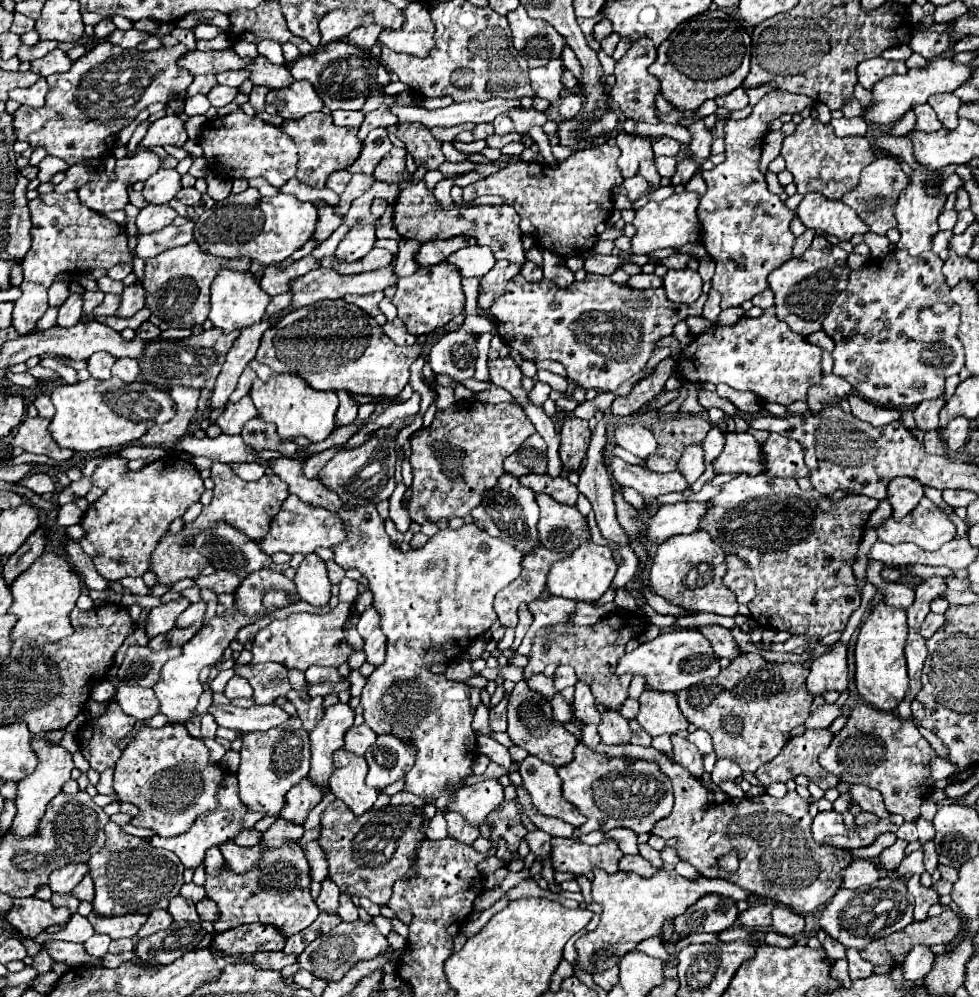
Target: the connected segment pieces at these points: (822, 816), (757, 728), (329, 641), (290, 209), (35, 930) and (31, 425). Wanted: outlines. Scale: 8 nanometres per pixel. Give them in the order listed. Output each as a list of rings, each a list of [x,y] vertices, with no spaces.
[[[833,810],[833,812],[819,812],[813,820],[811,830],[817,844],[829,844],[835,848],[853,850],[853,848],[871,846],[877,840],[877,836],[885,832],[897,832],[901,824],[903,824],[901,816],[889,814],[887,818],[881,818],[871,824],[847,828],[843,816]]]
[[[759,652],[741,654],[729,668],[721,670],[713,680],[703,680],[687,690],[681,690],[679,708],[683,716],[705,730],[713,738],[717,758],[729,758],[743,770],[757,770],[773,760],[787,742],[787,734],[809,718],[813,696],[805,688],[809,668],[801,662],[771,664]]]
[[[343,578],[341,580],[341,592],[339,592],[339,604],[325,616],[315,616],[315,614],[291,614],[285,620],[273,620],[269,622],[265,628],[261,628],[255,634],[253,640],[253,662],[251,664],[259,664],[259,662],[281,662],[281,664],[289,664],[289,668],[297,668],[297,670],[307,670],[309,666],[317,664],[317,666],[341,666],[343,662],[347,662],[349,654],[353,652],[353,648],[347,644],[345,636],[343,636],[343,622],[345,622],[345,614],[349,612],[351,604],[355,602],[355,598],[359,596],[357,590],[357,582],[351,578]]]
[[[247,188],[237,196],[217,202],[211,210],[205,210],[195,222],[195,240],[213,256],[247,256],[261,266],[271,266],[287,260],[295,250],[303,248],[303,244],[313,238],[315,226],[317,206],[313,202],[301,202],[295,196],[281,192],[263,198],[255,188]]]
[[[21,898],[13,900],[13,908],[7,920],[15,926],[15,930],[23,938],[35,938],[43,934],[49,926],[67,924],[71,912],[67,908],[55,908],[51,902],[43,902],[37,898]]]
[[[25,418],[25,422],[19,426],[15,438],[13,438],[13,446],[21,446],[25,448],[25,452],[31,454],[43,454],[49,456],[51,460],[63,462],[69,460],[75,452],[73,450],[63,450],[57,446],[57,442],[51,438],[49,432],[49,418]]]

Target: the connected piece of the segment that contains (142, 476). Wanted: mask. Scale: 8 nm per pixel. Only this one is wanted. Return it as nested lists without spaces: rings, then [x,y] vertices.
[[[109,452],[95,468],[91,482],[103,488],[105,494],[85,512],[81,524],[87,536],[79,544],[105,580],[143,576],[149,570],[149,554],[153,554],[153,548],[167,534],[171,522],[181,518],[205,492],[197,468],[175,456],[155,460],[141,470],[127,470],[127,460],[119,458],[117,452]]]

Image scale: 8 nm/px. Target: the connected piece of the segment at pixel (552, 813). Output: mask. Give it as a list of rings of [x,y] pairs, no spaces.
[[[527,756],[521,762],[519,774],[533,800],[533,806],[543,816],[559,818],[577,828],[581,824],[585,824],[585,816],[581,816],[581,812],[577,812],[577,808],[573,808],[573,804],[569,804],[561,796],[561,778],[559,778],[555,766],[549,766],[547,762],[539,760],[537,756]]]

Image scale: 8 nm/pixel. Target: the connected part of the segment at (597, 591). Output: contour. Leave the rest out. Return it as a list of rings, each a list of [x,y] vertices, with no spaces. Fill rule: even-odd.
[[[587,542],[587,544],[581,544],[569,558],[553,564],[547,576],[547,588],[551,596],[569,598],[575,602],[597,602],[611,586],[615,572],[617,572],[617,564],[611,556],[611,550],[607,546]]]

